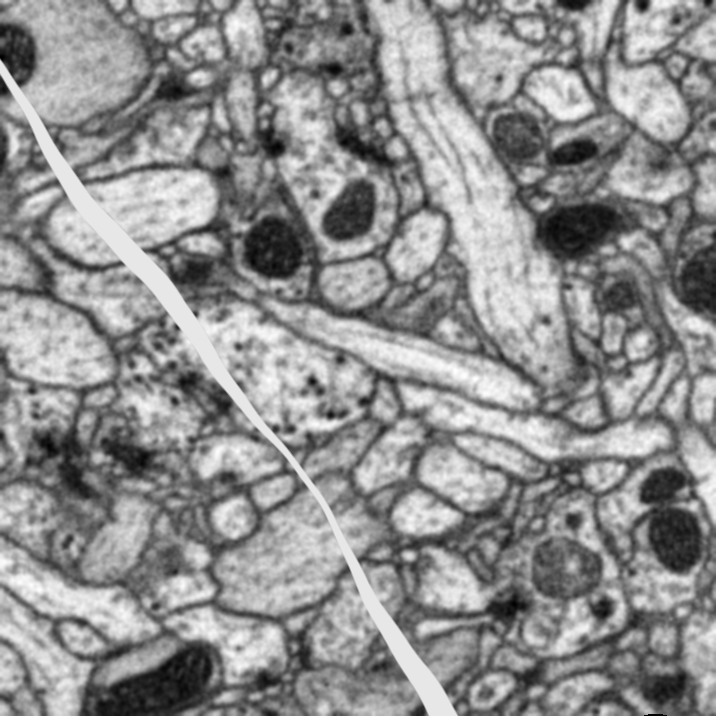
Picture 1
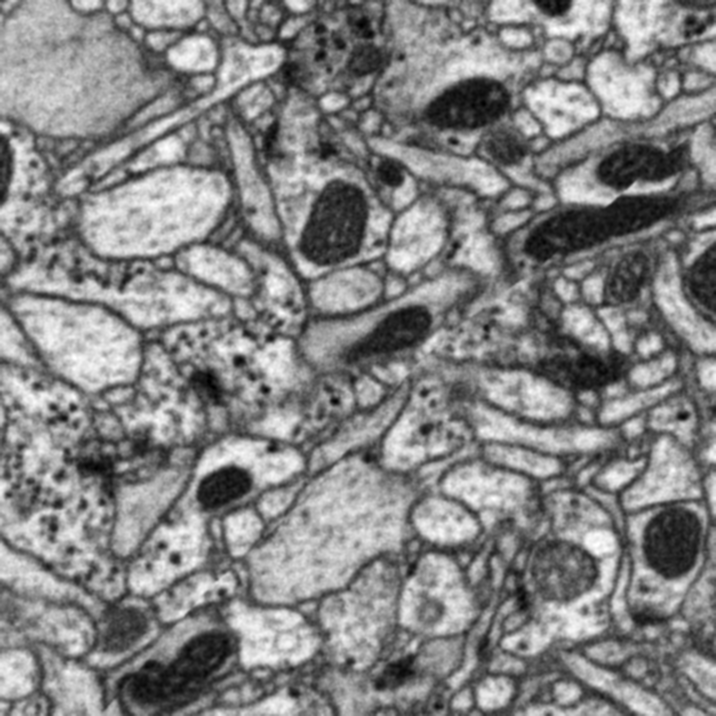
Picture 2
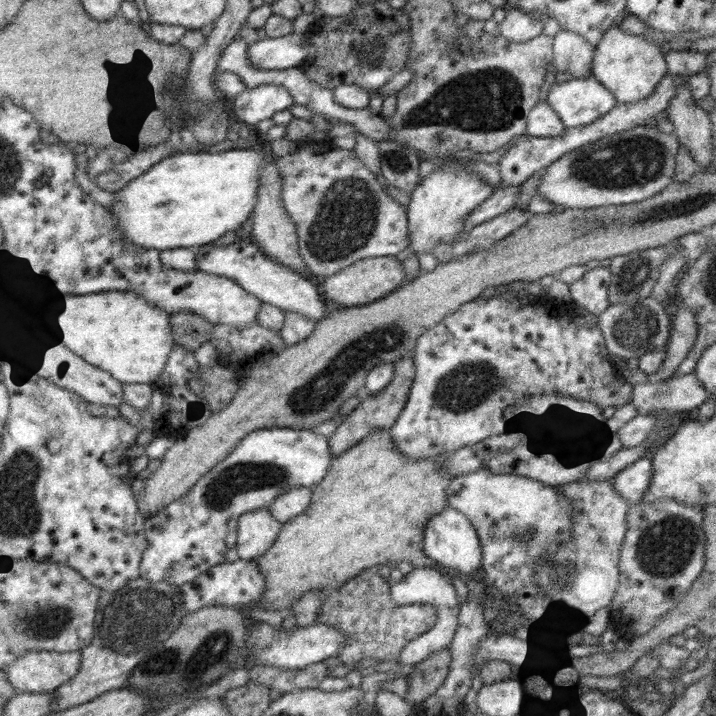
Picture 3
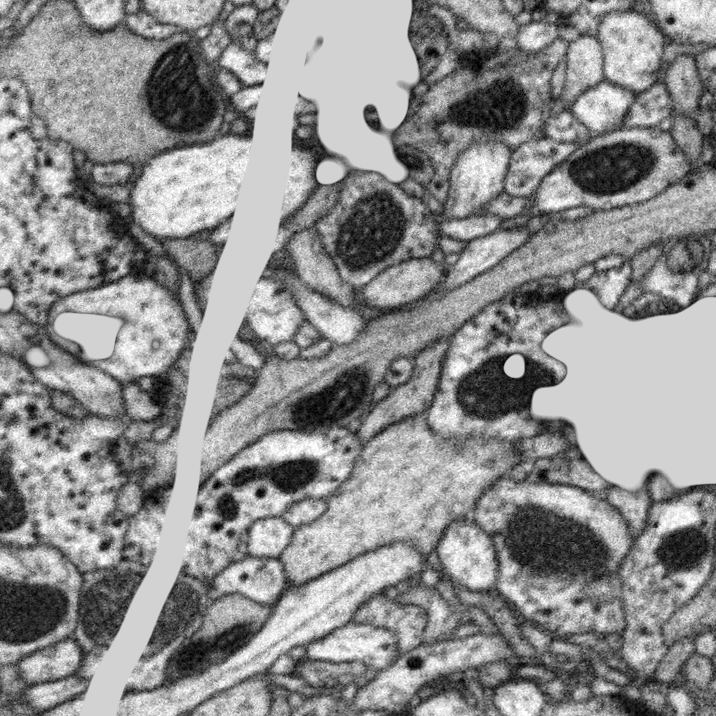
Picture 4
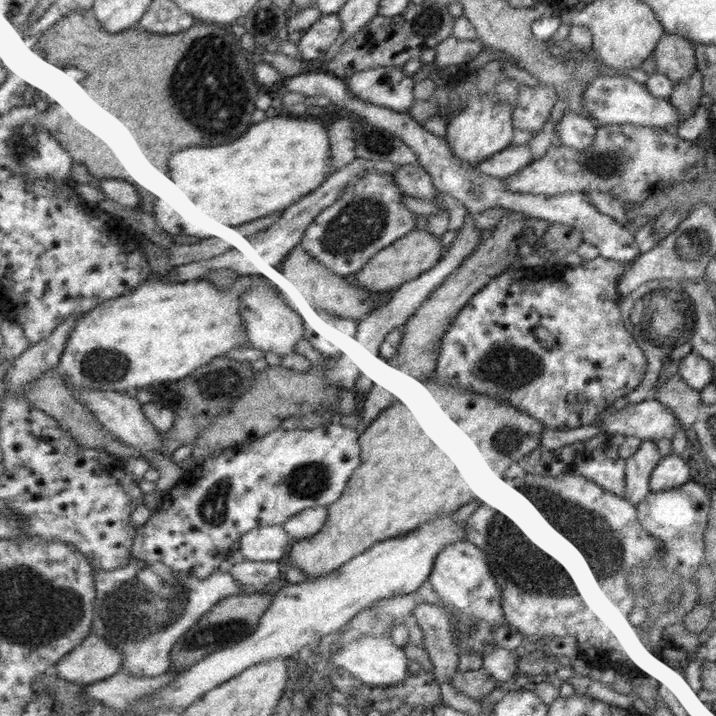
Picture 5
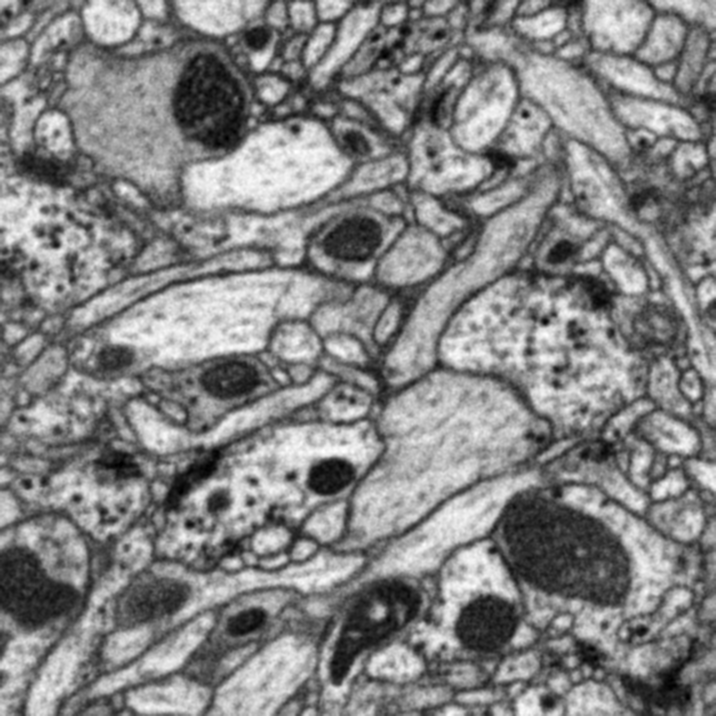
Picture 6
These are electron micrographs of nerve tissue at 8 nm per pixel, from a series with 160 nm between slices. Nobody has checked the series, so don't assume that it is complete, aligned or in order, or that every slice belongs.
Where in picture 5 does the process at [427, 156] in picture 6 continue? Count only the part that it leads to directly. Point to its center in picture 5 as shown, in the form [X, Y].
[504, 164]

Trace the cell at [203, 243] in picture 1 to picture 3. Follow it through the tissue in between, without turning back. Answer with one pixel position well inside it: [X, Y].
[243, 262]

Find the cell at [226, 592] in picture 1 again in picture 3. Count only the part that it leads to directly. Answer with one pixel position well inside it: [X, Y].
[370, 509]

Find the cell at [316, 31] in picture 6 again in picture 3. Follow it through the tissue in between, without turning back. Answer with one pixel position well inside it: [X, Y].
[286, 52]

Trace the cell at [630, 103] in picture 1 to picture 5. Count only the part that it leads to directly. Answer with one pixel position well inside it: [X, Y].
[624, 31]

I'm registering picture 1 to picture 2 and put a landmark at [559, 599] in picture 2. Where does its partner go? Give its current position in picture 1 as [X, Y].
[565, 596]

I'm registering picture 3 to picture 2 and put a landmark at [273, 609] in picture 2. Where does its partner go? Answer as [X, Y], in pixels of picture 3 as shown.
[266, 615]

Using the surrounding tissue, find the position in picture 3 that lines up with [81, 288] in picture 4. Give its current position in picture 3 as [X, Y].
[93, 292]

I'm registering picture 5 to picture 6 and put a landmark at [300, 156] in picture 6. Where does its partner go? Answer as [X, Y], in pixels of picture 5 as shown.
[308, 148]

